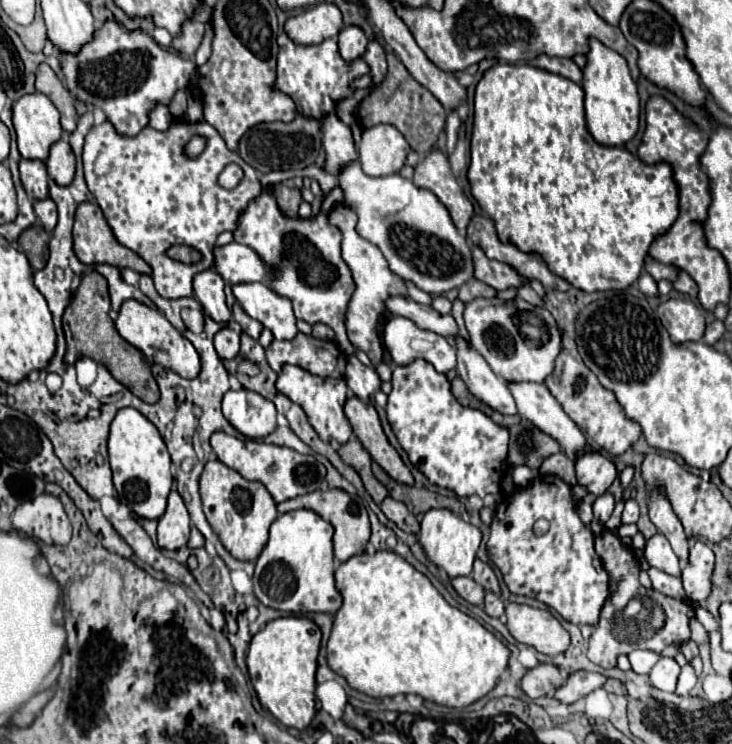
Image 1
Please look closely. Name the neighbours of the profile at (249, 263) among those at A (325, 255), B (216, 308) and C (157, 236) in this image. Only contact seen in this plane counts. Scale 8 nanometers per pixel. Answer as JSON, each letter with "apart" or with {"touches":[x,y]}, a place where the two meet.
{"A":{"touches":[258,257]},"B":{"touches":[218,274]},"C":{"touches":[213,256]}}

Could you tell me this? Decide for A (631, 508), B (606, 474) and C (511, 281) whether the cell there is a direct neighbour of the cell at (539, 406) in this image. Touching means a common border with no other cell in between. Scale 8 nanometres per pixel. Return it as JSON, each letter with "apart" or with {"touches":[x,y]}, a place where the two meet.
{"A":"apart","B":{"touches":[580,455]},"C":"apart"}

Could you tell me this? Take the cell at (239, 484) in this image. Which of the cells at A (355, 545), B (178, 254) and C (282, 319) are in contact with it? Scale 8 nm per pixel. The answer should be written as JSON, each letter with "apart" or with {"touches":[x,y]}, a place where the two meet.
{"A":{"touches":[277,509]},"B":"apart","C":"apart"}

